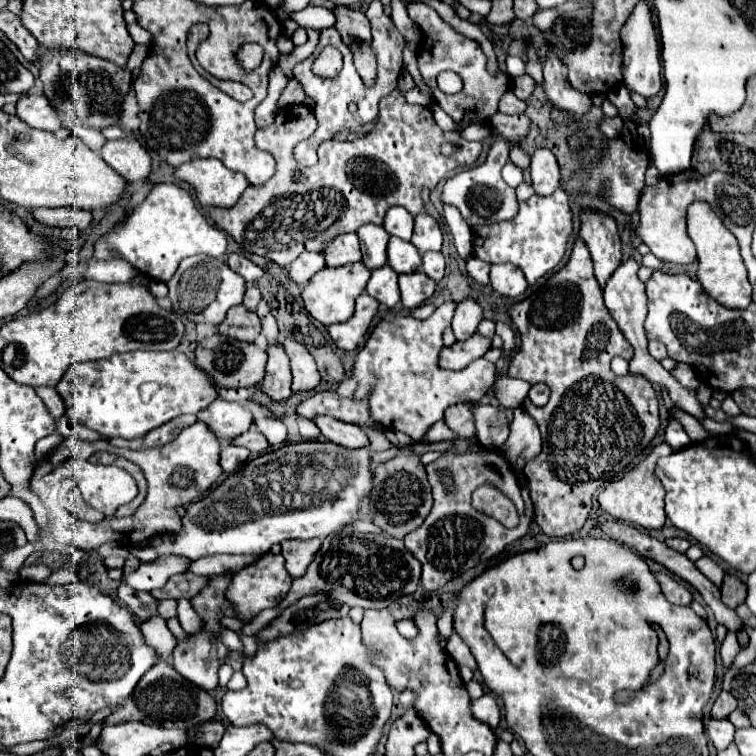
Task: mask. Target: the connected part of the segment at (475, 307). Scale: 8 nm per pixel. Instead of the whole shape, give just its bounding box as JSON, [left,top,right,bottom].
[453,300,483,340]

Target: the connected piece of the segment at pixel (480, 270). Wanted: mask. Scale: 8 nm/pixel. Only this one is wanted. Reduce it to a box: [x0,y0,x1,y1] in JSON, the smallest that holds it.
[467,258,489,288]

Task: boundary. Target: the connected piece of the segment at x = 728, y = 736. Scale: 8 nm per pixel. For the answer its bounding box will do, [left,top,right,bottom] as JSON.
[707,720,735,750]

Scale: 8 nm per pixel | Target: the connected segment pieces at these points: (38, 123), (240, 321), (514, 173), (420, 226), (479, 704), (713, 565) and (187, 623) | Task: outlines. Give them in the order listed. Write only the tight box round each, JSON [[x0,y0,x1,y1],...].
[[17,96,63,132],[217,304,261,342],[503,162,523,188],[411,212,443,254],[473,694,499,728],[695,556,723,586],[177,598,203,634]]

